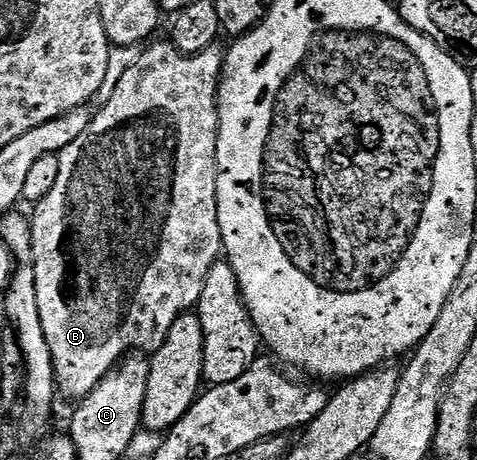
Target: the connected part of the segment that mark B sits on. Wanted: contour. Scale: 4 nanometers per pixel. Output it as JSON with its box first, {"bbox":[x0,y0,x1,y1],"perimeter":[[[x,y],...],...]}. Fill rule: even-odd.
{"bbox":[31,41,225,400],"perimeter":[[[153,41],[141,53],[132,67],[127,68],[118,80],[109,102],[92,114],[92,122],[65,150],[61,150],[58,181],[50,188],[50,196],[35,203],[36,215],[31,215],[32,260],[34,284],[38,288],[38,316],[42,316],[42,332],[46,332],[46,344],[50,344],[50,356],[56,373],[56,385],[61,395],[79,400],[86,397],[108,374],[112,373],[125,357],[133,352],[154,352],[162,348],[166,332],[170,332],[178,316],[195,311],[200,303],[202,288],[206,288],[206,276],[210,268],[222,258],[222,232],[218,224],[218,200],[216,199],[216,149],[220,127],[220,75],[224,73],[225,51],[219,45],[206,48],[197,54],[183,54],[171,41]]]}

